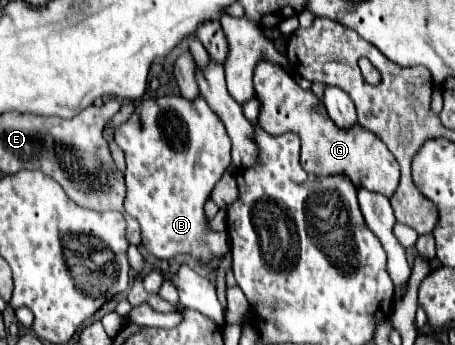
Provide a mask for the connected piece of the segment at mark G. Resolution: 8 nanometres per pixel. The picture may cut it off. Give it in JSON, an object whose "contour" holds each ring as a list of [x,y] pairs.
{"contour":[[[258,63],[254,75],[254,91],[262,103],[258,123],[270,135],[296,133],[302,141],[300,165],[310,175],[334,175],[344,173],[358,189],[364,187],[390,198],[400,180],[400,166],[378,135],[362,125],[340,129],[332,123],[324,111],[324,103],[308,89],[302,89],[280,65]]]}

